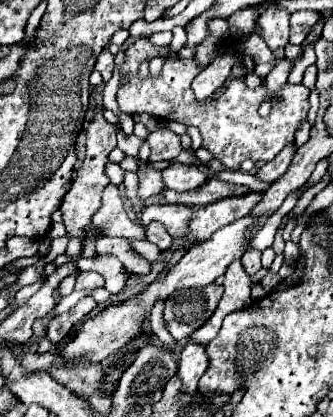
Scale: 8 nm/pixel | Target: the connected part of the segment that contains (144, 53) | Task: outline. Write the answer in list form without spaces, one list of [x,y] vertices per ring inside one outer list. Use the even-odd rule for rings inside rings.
[[[147,38],[137,40],[127,52],[125,60],[121,64],[121,78],[129,78],[129,82],[121,82],[117,92],[117,104],[123,114],[149,114],[153,118],[161,120],[175,120],[181,124],[191,124],[199,128],[203,136],[203,146],[213,154],[213,158],[221,160],[227,170],[239,170],[239,164],[247,158],[251,160],[273,160],[281,148],[287,144],[293,144],[293,134],[297,126],[307,118],[309,112],[309,90],[303,84],[283,84],[279,90],[271,92],[265,84],[257,88],[247,88],[245,78],[233,78],[229,80],[223,94],[217,98],[205,98],[197,100],[191,90],[193,78],[203,70],[205,66],[199,66],[193,58],[177,58],[177,52],[171,52],[169,46],[155,46]],[[155,56],[165,58],[165,64],[159,72],[159,76],[139,78],[139,66],[143,60],[151,60]],[[269,100],[273,104],[269,116],[259,116],[259,106]]]

